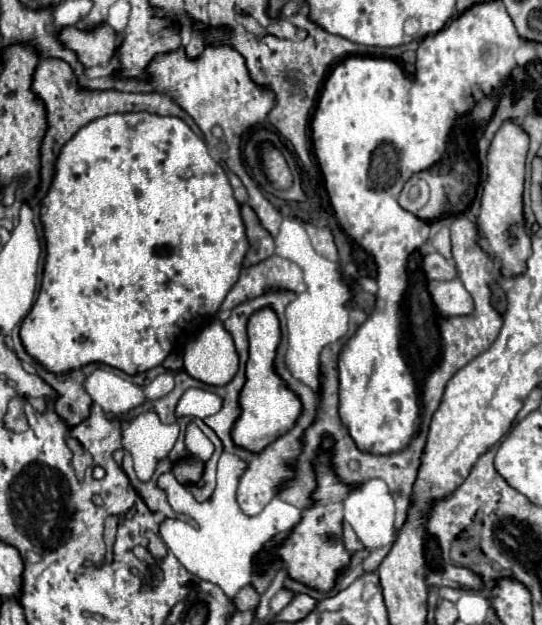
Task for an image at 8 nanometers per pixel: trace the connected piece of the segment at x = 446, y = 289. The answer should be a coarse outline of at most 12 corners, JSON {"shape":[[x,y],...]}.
{"shape":[[460,279],[430,281],[442,317],[472,313],[472,295]]}

